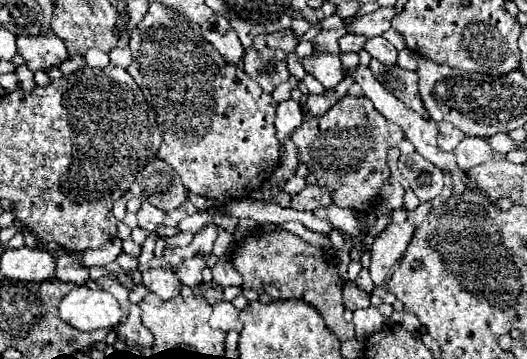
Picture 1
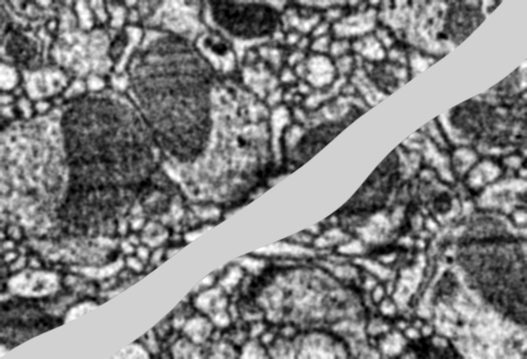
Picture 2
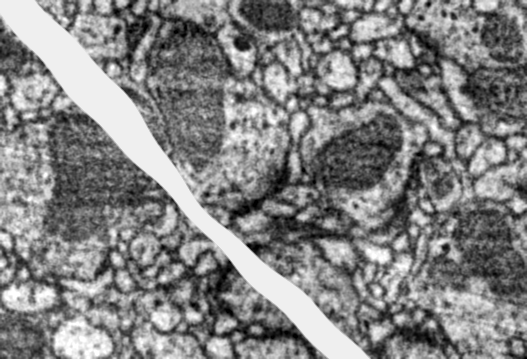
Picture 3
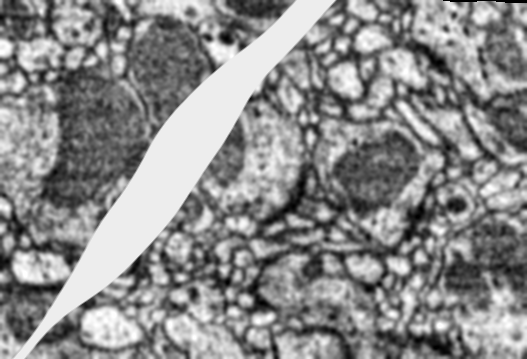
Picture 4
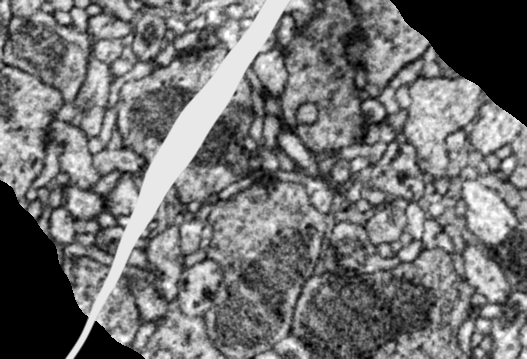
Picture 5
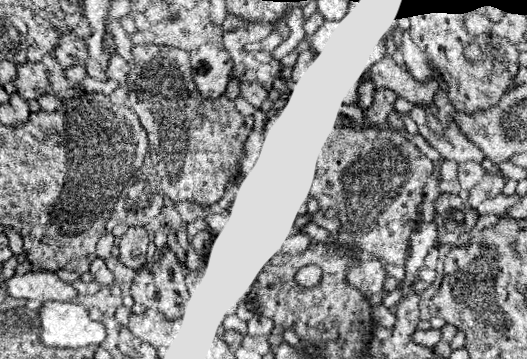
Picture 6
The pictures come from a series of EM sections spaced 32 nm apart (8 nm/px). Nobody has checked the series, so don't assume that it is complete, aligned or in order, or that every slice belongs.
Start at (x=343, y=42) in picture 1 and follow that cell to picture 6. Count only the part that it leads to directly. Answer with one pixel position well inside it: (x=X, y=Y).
(x=366, y=95)

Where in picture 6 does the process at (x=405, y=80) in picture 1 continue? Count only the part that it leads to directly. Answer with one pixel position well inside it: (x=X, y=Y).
(x=454, y=145)

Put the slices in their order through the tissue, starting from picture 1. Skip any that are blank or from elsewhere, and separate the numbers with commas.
1, 2, 3, 4, 5, 6

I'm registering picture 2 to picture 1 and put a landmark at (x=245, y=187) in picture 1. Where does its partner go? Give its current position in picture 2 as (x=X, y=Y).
(x=243, y=192)

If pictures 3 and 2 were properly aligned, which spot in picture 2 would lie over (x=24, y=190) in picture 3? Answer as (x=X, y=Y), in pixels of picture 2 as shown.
(x=37, y=181)

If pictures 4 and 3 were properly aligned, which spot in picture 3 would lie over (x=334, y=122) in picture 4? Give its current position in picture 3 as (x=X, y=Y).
(x=322, y=108)

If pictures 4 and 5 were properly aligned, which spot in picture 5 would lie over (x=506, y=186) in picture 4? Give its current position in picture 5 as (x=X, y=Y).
(x=104, y=19)

